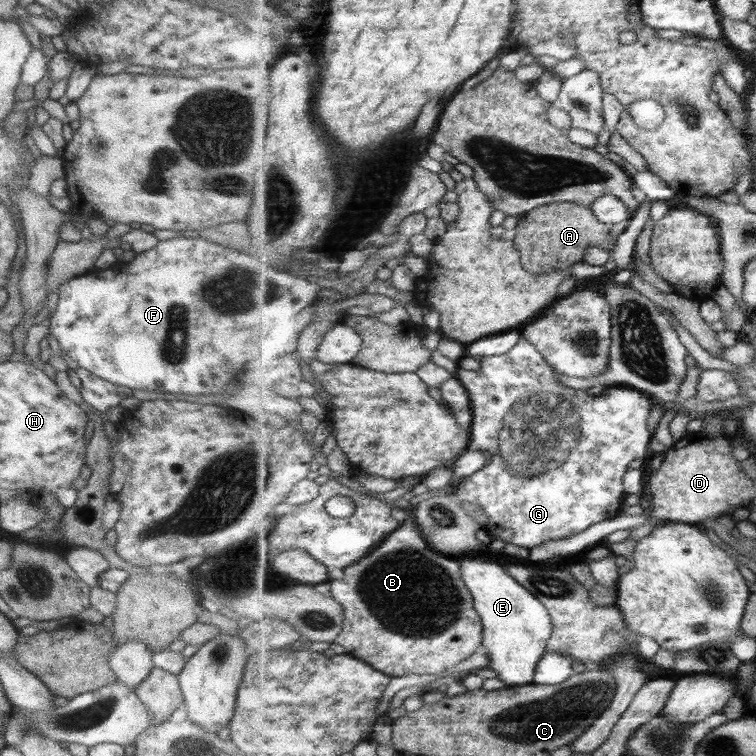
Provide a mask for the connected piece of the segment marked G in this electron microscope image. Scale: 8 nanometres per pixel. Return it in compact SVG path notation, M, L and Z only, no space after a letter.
M521 338L507 354L501 356L482 357L480 360L480 369L478 371L465 370L461 367L457 368L454 376L457 377L463 386L467 389L471 401L471 425L469 432L471 433L471 444L469 448L476 449L477 452L488 453L488 463L475 475L471 475L464 480L461 488L453 490L454 497L461 501L467 501L477 504L487 514L488 521L484 529L491 532L495 538L501 538L509 544L515 544L522 548L533 550L545 542L553 542L553 540L563 540L571 538L581 532L585 532L587 528L593 527L593 524L602 520L611 520L621 515L621 508L624 506L624 500L627 493L625 492L624 476L631 468L633 460L642 460L649 452L650 442L653 440L653 433L649 430L649 416L651 416L652 398L646 394L625 386L615 386L603 389L601 395L591 395L585 390L576 389L569 385L564 385L559 379L559 374L544 358L542 352L531 341Z

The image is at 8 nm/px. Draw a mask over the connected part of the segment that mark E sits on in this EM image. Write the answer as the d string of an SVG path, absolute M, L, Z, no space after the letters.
M467 554L456 556L461 564L461 575L472 593L476 611L484 624L483 646L487 648L488 667L497 672L497 678L507 687L523 686L533 683L537 666L547 652L548 640L552 638L554 629L552 616L548 609L515 577L511 576L499 562L473 558Z

